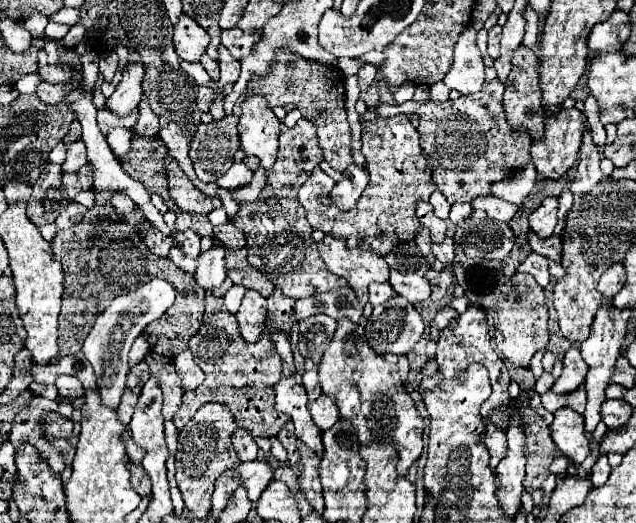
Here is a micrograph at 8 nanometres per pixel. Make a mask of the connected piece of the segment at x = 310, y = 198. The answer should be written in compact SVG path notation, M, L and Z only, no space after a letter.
M369 108L361 116L363 126L363 154L369 166L369 184L363 190L357 204L341 212L331 200L329 204L319 204L319 168L311 172L307 182L299 188L299 202L307 210L307 220L313 228L323 230L335 238L347 238L347 246L375 250L379 256L385 256L399 242L415 238L419 218L415 214L415 204L419 200L429 200L435 190L431 170L419 146L419 132L409 122L409 116L399 114L395 118L377 116L375 108Z

